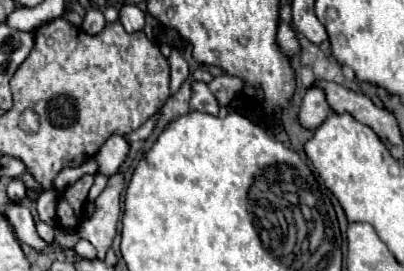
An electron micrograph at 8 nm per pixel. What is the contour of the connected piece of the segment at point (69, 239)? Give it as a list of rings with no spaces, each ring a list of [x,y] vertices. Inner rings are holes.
[[[62,227],[56,229],[56,241],[62,245],[62,247],[68,247],[72,249],[76,243],[78,243],[78,233],[76,231],[62,231]]]

